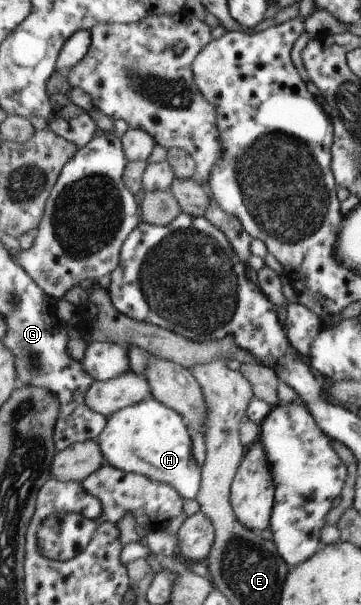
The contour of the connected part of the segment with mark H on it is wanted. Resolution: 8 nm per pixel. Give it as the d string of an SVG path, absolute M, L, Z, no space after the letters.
M155 399L141 401L125 407L108 417L104 430L97 435L102 456L109 461L109 465L148 477L160 483L169 485L185 500L193 500L200 490L200 468L196 465L191 452L189 430L183 425L181 416L172 409L162 405Z

